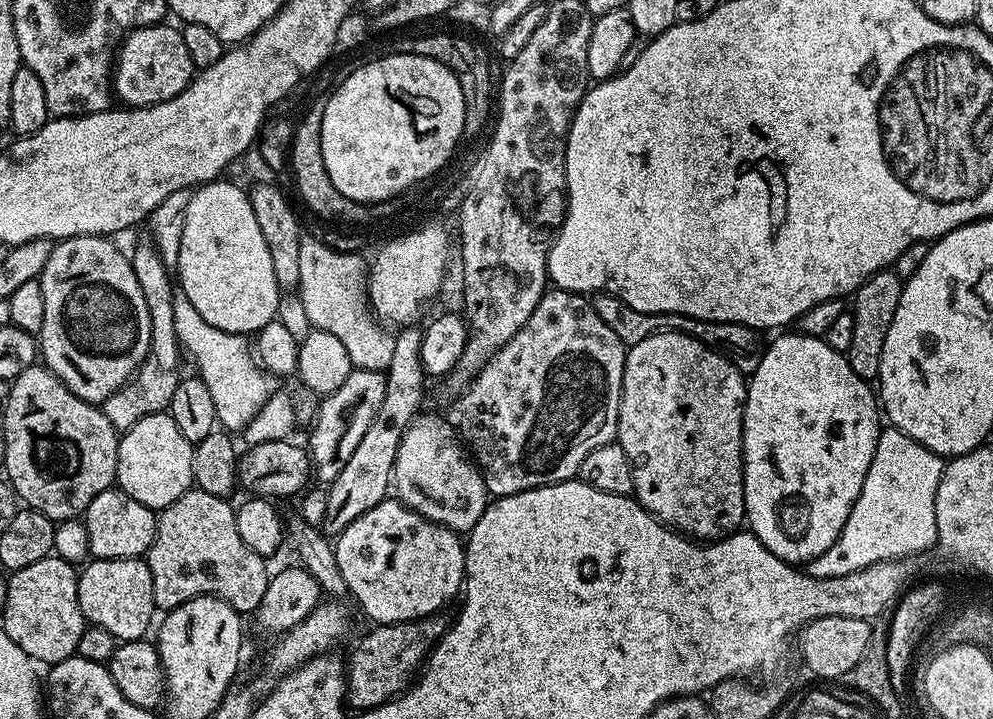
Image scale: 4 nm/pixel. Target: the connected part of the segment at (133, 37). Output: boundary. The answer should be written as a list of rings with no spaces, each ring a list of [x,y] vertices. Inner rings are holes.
[[[168,22],[152,24],[149,28],[134,28],[125,35],[114,64],[114,96],[121,105],[129,108],[148,108],[174,98],[183,88],[192,83],[194,69],[190,52],[186,50],[184,33],[179,27],[171,28]]]

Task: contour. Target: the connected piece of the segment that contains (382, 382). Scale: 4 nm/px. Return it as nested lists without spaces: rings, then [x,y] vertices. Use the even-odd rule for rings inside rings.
[[[357,371],[354,378],[346,380],[342,386],[319,401],[319,408],[310,428],[312,433],[306,441],[315,479],[320,479],[317,481],[330,482],[338,478],[338,474],[342,474],[342,466],[350,462],[350,454],[354,454],[366,430],[370,430],[370,422],[374,422],[378,410],[382,410],[387,381],[387,375],[383,371]]]

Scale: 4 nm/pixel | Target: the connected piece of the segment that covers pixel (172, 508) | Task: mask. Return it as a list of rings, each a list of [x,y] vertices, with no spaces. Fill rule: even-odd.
[[[193,487],[191,490],[182,494],[182,498],[178,498],[174,502],[170,502],[170,506],[159,509],[156,518],[156,533],[154,534],[154,542],[150,545],[146,553],[146,563],[150,574],[152,575],[152,589],[154,590],[154,602],[157,609],[171,610],[186,603],[187,600],[193,600],[196,596],[217,596],[219,600],[224,600],[236,612],[241,614],[255,613],[258,602],[262,602],[262,594],[266,594],[266,586],[270,579],[270,571],[266,565],[265,557],[254,554],[254,550],[250,550],[250,546],[246,546],[246,542],[242,542],[242,537],[238,534],[238,526],[236,525],[236,514],[233,505],[228,505],[229,501],[222,496],[214,494],[206,494],[201,488]]]

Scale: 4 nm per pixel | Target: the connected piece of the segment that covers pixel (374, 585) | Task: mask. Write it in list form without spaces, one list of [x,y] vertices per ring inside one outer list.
[[[386,498],[382,502],[378,502],[378,506],[374,506],[370,510],[366,510],[358,518],[354,518],[354,522],[350,522],[350,526],[346,526],[340,531],[340,535],[335,537],[334,549],[336,551],[338,568],[342,572],[342,577],[345,578],[346,586],[348,587],[349,597],[369,616],[370,619],[376,620],[377,625],[382,624],[408,624],[411,620],[424,620],[427,616],[437,615],[441,611],[440,607],[443,604],[448,604],[452,599],[459,597],[462,592],[464,583],[464,544],[461,537],[456,532],[446,528],[434,521],[427,520],[422,514],[416,513],[404,503],[401,503],[396,498]]]

